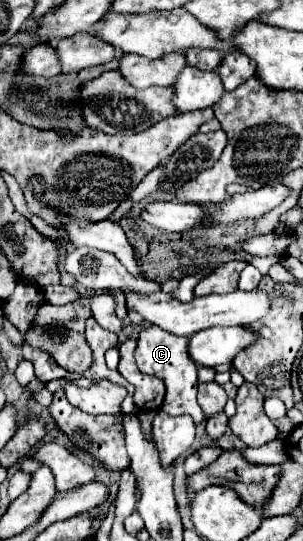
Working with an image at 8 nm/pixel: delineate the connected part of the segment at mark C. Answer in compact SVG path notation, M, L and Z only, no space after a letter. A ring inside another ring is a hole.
M146 325L138 333L138 347L136 347L136 365L142 373L158 375L166 385L166 397L162 403L162 411L168 415L184 415L188 413L196 425L204 419L204 411L196 403L196 389L198 389L198 367L190 359L190 353L186 351L188 339L172 335L160 327Z

